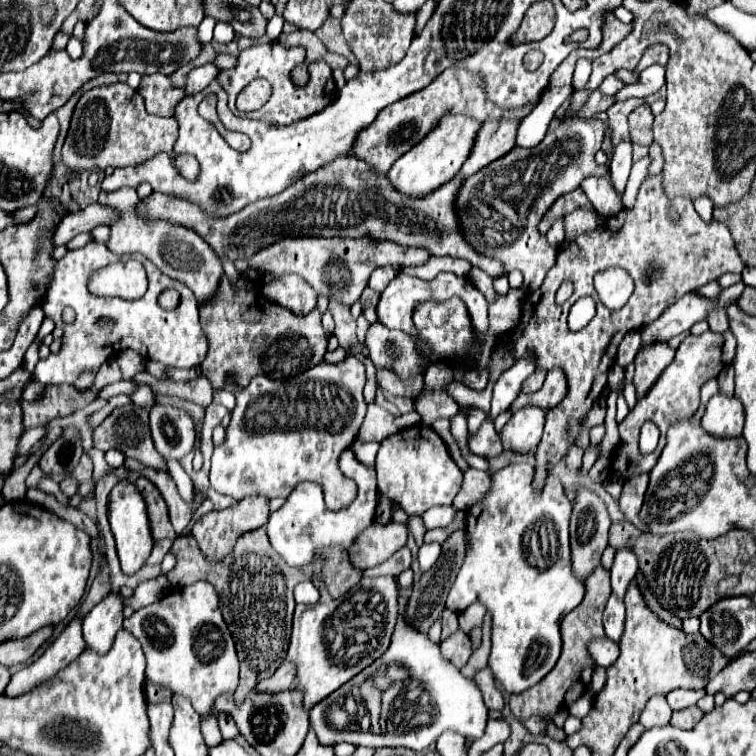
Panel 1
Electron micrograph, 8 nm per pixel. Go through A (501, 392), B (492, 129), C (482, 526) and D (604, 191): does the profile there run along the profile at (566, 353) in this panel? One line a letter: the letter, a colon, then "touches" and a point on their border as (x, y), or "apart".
A: touches (529, 361)
B: apart
C: touches (533, 481)
D: touches (614, 214)

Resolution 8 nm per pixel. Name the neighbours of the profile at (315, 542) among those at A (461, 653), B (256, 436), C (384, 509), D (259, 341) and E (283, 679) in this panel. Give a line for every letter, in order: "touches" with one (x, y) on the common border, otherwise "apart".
A: apart
B: touches (322, 486)
C: touches (375, 506)
D: apart
E: apart

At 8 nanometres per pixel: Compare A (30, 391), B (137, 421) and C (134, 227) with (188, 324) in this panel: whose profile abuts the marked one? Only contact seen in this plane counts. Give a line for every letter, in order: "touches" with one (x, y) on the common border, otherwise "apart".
A: touches (38, 382)
B: apart
C: touches (180, 282)

